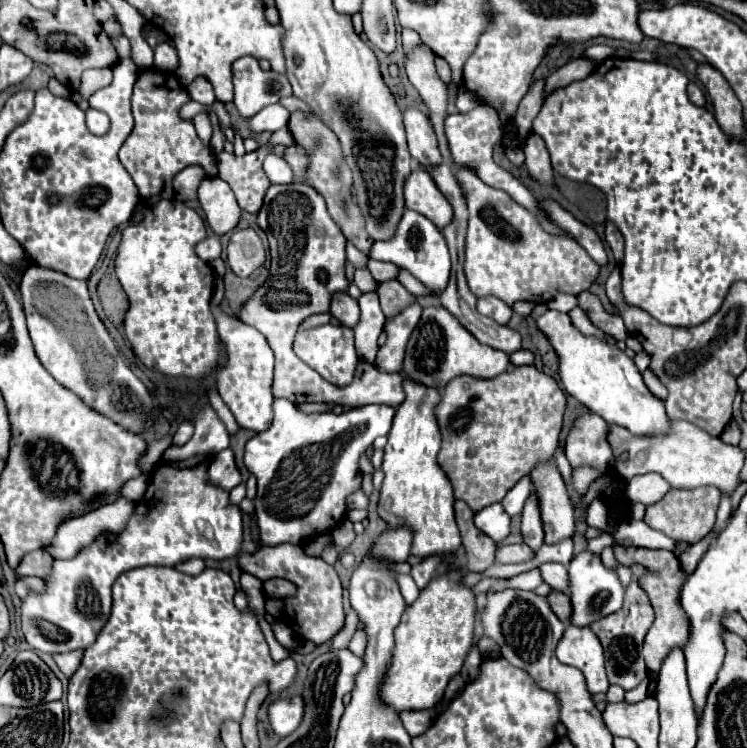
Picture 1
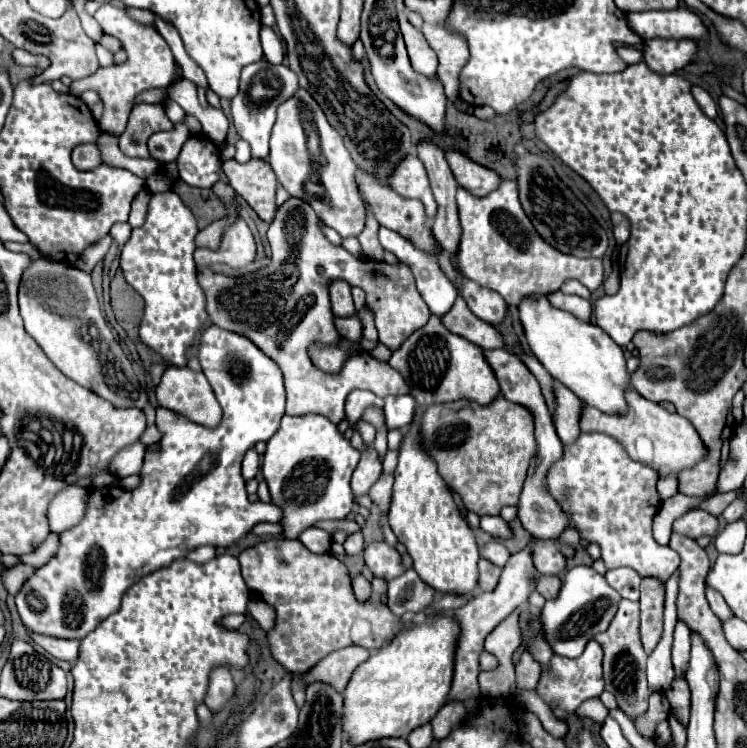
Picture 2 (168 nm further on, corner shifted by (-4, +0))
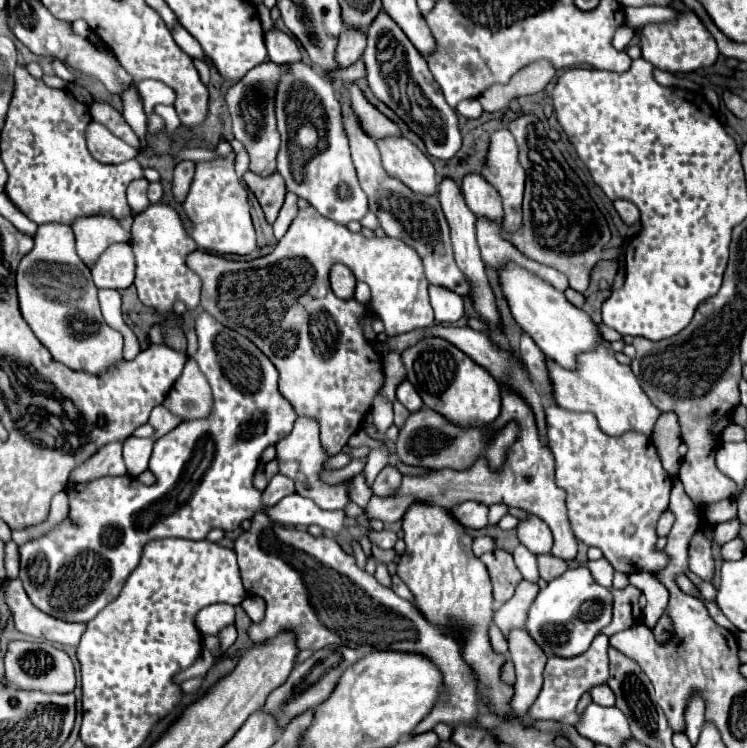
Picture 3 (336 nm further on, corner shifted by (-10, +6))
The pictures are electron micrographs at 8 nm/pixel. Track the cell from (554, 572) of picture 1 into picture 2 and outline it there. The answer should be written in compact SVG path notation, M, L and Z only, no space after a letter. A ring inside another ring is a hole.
M534 542L534 566L542 576L560 576L566 568L566 558L556 550L554 542Z

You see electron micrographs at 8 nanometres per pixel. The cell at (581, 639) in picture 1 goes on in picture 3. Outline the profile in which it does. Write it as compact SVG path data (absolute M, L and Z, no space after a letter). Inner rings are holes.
M598 634L592 646L576 658L558 658L550 656L544 668L544 688L532 708L528 710L530 718L548 718L548 720L564 720L576 710L576 702L584 692L592 686L604 684L609 678L608 636Z

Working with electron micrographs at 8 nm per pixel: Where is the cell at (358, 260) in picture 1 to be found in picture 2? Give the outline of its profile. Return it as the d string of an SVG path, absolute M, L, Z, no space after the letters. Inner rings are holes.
M302 88L294 98L278 106L278 116L270 136L268 162L288 194L308 202L326 226L334 228L342 238L360 236L366 208L354 180L356 164L352 162L340 134L328 124L322 108Z

